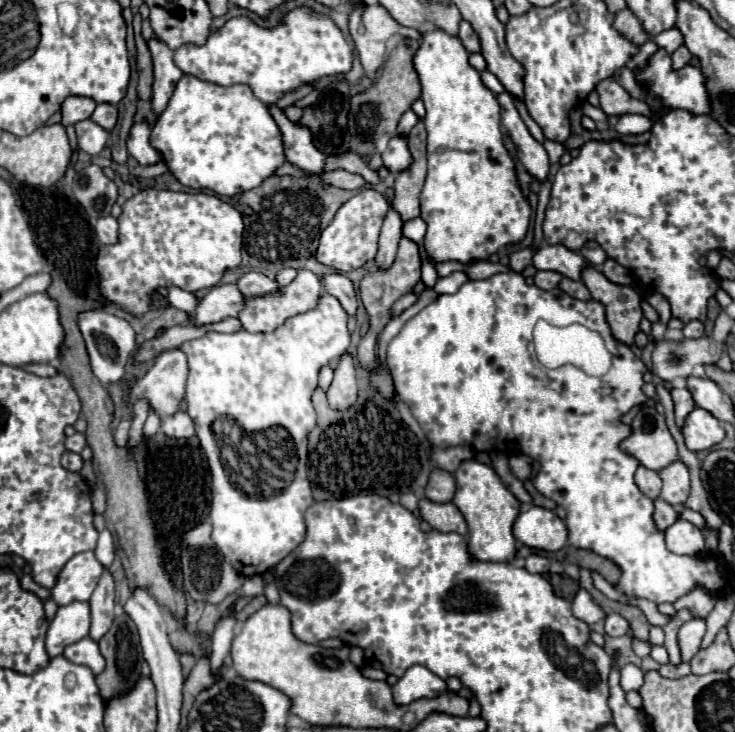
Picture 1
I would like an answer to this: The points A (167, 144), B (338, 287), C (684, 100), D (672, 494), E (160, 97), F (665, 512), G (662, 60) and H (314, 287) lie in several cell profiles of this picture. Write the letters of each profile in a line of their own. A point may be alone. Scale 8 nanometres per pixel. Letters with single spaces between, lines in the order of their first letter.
A
B
C G
D
E
F
H

